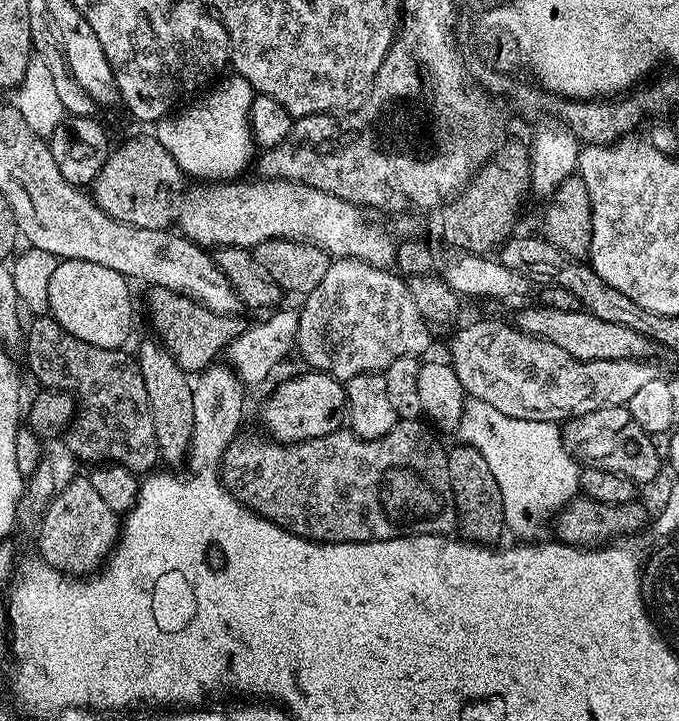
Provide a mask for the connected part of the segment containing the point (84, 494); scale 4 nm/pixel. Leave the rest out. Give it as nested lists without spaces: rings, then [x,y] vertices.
[[[81,474],[77,480],[61,487],[56,495],[48,501],[48,509],[40,517],[35,529],[36,548],[39,559],[57,568],[60,572],[71,574],[77,578],[92,574],[108,559],[111,551],[120,538],[121,517],[96,491],[88,481],[87,475]]]

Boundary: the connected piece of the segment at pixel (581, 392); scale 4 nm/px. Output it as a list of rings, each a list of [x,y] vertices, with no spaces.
[[[476,320],[473,324],[468,324],[465,328],[460,328],[456,332],[456,337],[452,340],[452,357],[450,363],[454,371],[457,372],[458,380],[464,387],[465,393],[471,399],[481,400],[490,406],[494,406],[494,410],[502,410],[502,414],[506,414],[512,418],[522,418],[523,420],[550,420],[553,422],[567,422],[573,420],[575,416],[582,414],[590,414],[599,408],[607,408],[609,406],[624,406],[630,398],[634,397],[635,392],[642,386],[654,380],[661,375],[660,368],[656,364],[651,364],[651,359],[641,358],[638,360],[579,360],[570,354],[566,354],[566,350],[562,350],[562,346],[556,346],[552,340],[543,340],[537,336],[531,336],[525,332],[521,332],[519,328],[511,323],[503,324],[500,320]]]

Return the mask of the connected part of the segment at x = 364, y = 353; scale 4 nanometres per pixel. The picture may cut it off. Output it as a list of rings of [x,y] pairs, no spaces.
[[[336,258],[326,270],[326,278],[314,286],[303,297],[300,309],[300,326],[296,335],[295,347],[300,348],[309,369],[328,372],[335,380],[347,382],[363,372],[383,373],[394,362],[394,358],[403,356],[423,357],[432,336],[428,333],[429,325],[412,301],[412,294],[407,283],[399,280],[395,271],[387,268],[375,268],[364,260]]]

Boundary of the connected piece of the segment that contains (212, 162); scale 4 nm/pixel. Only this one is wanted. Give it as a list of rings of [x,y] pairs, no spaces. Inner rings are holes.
[[[235,74],[229,76],[229,80],[219,81],[221,84],[217,92],[201,95],[196,98],[201,100],[193,99],[184,106],[189,108],[181,107],[155,121],[154,135],[158,142],[173,155],[182,172],[189,177],[202,176],[206,182],[228,182],[239,177],[236,175],[251,160],[253,163],[254,141],[248,119],[254,93],[246,78]]]

